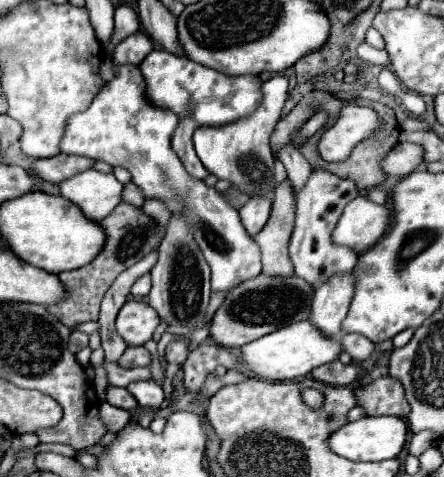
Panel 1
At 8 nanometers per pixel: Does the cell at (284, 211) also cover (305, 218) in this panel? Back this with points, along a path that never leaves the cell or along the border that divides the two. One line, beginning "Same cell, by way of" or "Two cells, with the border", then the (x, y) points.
Two cells, with the border (295, 275), (295, 270), (292, 261), (289, 257), (289, 243), (292, 237), (292, 232), (295, 224), (296, 196)

